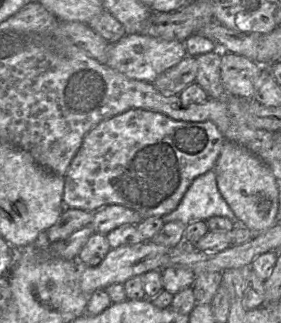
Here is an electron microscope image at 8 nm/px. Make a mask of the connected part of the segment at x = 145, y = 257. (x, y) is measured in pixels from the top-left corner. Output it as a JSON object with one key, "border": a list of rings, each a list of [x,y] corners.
{"border":[[[143,241],[135,245],[121,246],[110,249],[102,262],[96,266],[81,266],[79,273],[80,288],[84,294],[90,296],[97,289],[105,289],[111,284],[124,284],[134,276],[142,276],[149,271],[162,270],[167,266],[174,249],[153,241]]]}

